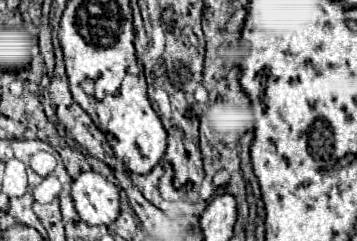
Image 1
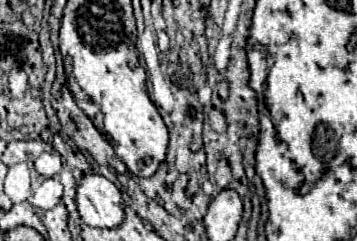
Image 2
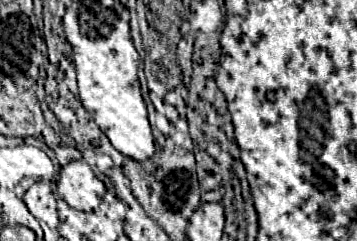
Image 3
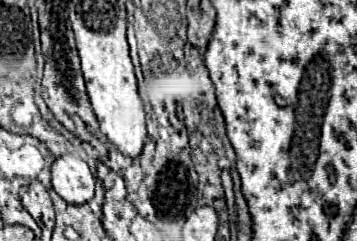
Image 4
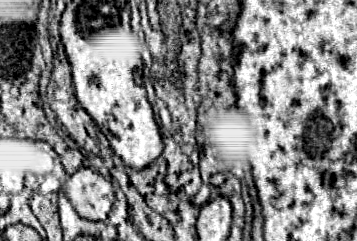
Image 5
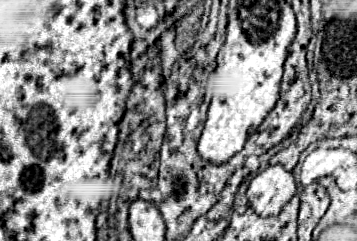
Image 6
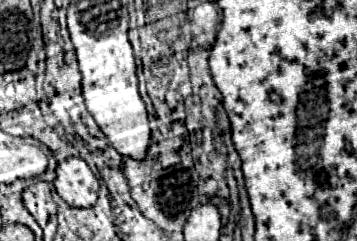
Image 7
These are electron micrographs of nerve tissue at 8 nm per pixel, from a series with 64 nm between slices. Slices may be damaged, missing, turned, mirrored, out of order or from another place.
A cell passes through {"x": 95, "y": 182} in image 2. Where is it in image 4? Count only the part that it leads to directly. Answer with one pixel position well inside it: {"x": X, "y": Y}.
{"x": 73, "y": 180}

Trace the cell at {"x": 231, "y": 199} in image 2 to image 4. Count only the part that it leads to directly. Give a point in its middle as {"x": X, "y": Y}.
{"x": 200, "y": 232}

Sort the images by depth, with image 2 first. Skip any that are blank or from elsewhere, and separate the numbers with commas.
2, 1, 5, 6, 3, 7, 4

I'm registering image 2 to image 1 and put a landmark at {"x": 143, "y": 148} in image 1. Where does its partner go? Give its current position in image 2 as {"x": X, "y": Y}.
{"x": 143, "y": 148}

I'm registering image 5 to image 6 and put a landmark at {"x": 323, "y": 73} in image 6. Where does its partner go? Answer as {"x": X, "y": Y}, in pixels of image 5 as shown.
{"x": 33, "y": 73}

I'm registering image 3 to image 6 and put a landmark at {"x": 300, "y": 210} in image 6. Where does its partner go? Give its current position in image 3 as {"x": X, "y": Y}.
{"x": 56, "y": 210}

